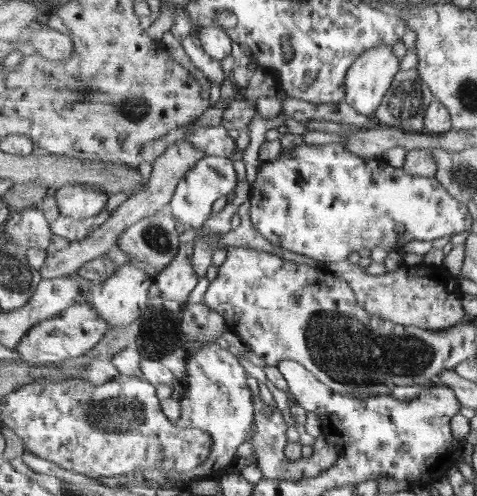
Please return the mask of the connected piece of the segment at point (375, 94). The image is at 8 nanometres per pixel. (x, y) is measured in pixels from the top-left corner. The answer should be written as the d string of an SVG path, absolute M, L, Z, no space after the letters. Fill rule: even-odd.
M386 45L368 49L366 53L362 53L348 71L345 102L352 105L362 115L375 114L392 88L396 75L401 73L402 65L400 62L400 57L394 53L394 49Z

